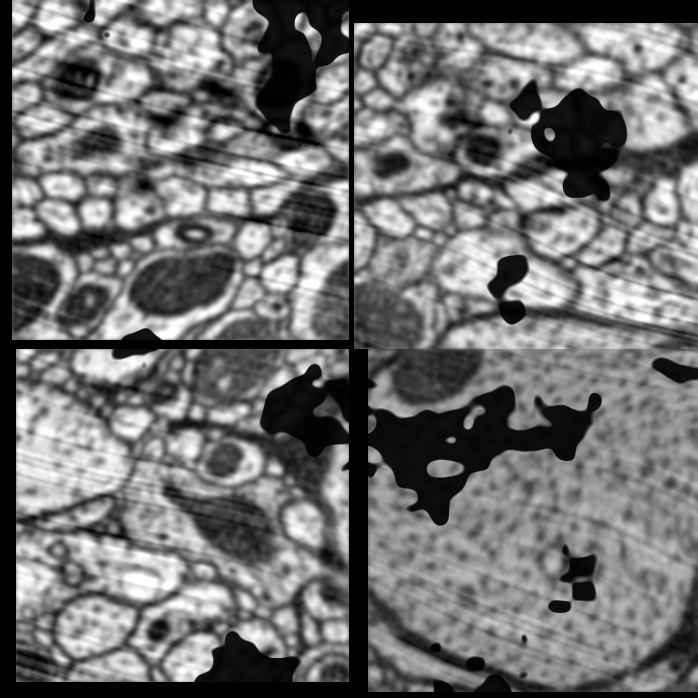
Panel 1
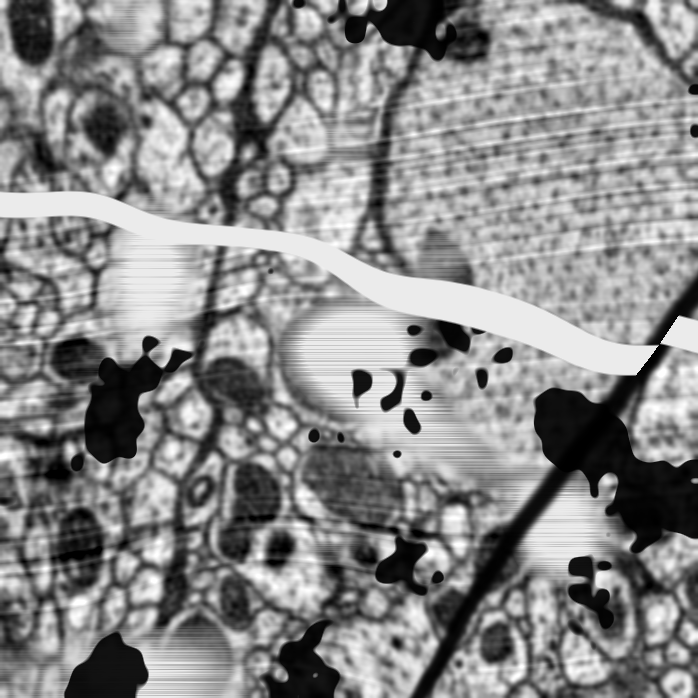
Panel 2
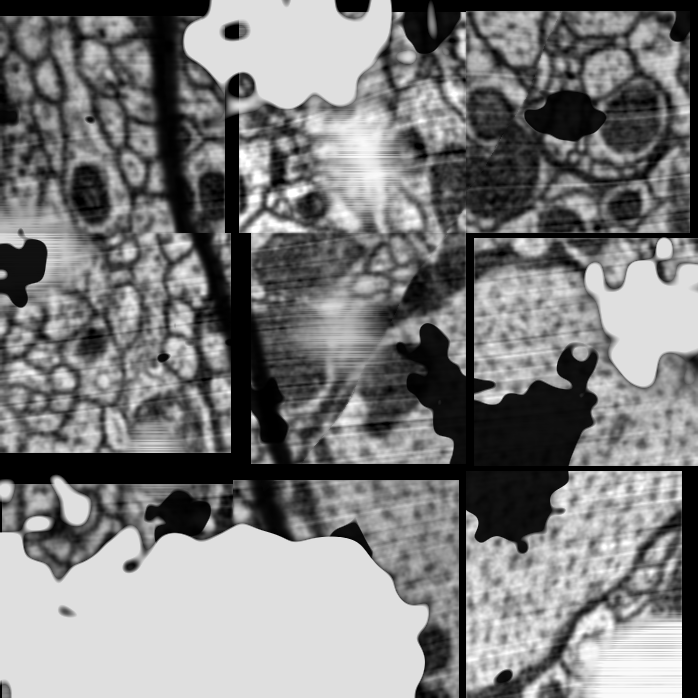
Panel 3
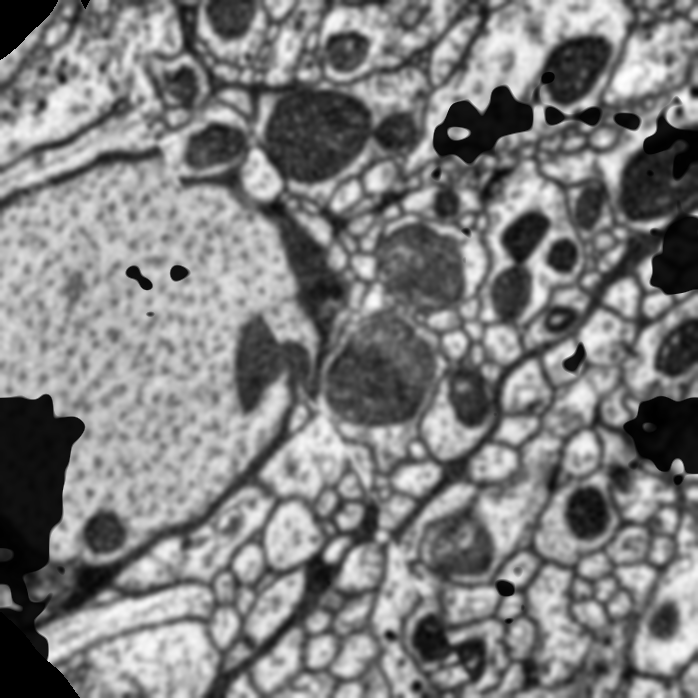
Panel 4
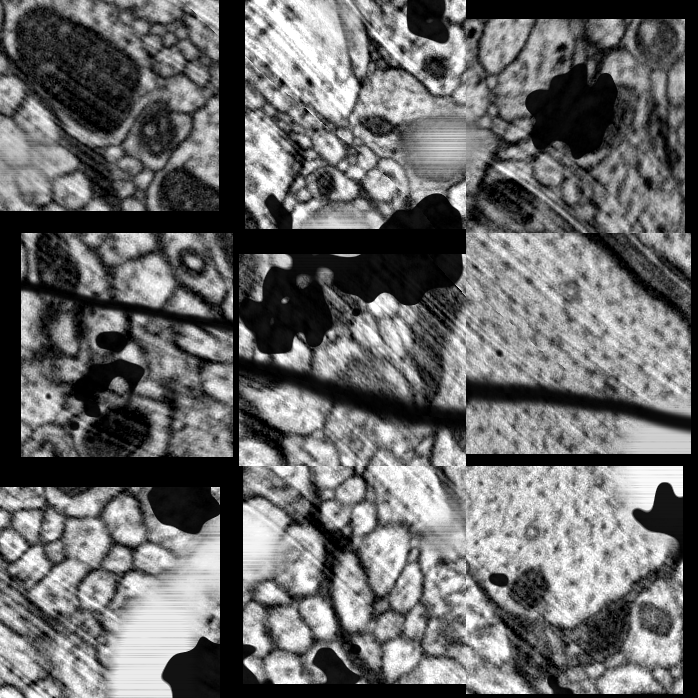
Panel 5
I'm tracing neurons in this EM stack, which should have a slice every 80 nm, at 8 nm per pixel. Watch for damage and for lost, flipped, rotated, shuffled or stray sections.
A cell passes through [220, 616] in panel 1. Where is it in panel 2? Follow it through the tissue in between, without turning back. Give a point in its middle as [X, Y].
[543, 612]

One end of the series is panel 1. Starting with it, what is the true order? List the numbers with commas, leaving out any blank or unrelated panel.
1, 5, 2, 4, 3

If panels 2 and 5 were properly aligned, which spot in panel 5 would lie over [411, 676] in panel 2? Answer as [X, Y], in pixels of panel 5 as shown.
[323, 55]

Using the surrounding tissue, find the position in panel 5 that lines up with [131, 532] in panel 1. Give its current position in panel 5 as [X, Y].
[395, 76]

